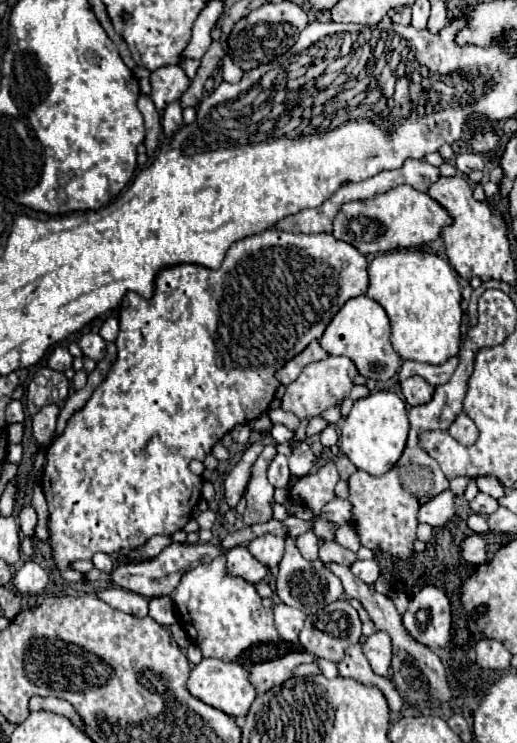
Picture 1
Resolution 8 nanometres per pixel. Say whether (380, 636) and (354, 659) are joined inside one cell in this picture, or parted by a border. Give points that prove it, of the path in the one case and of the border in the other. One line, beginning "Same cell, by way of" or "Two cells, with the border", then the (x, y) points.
Two cells, with the border (362, 644), (362, 651), (370, 662), (372, 671), (382, 677), (390, 676)

